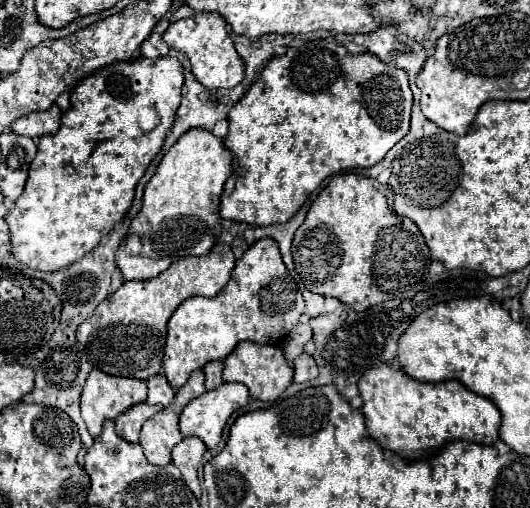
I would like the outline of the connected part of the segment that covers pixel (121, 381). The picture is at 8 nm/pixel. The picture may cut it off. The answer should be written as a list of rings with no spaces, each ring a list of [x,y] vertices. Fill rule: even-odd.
[[[92,370],[84,390],[82,390],[82,418],[88,426],[88,432],[98,438],[102,432],[102,424],[104,420],[116,420],[120,414],[124,414],[128,408],[132,408],[134,404],[140,404],[146,400],[146,382],[144,380],[136,380],[136,378],[120,378],[120,376],[110,376],[104,374],[100,370]]]

